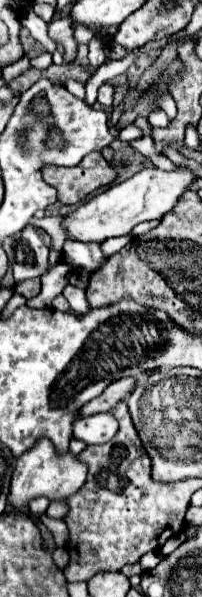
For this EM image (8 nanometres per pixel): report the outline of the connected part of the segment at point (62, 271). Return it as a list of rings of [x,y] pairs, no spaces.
[[[59,262],[53,269],[42,276],[42,288],[40,293],[27,300],[27,305],[35,309],[51,307],[54,297],[62,293],[64,287],[69,283],[67,280],[73,270],[64,262]]]

